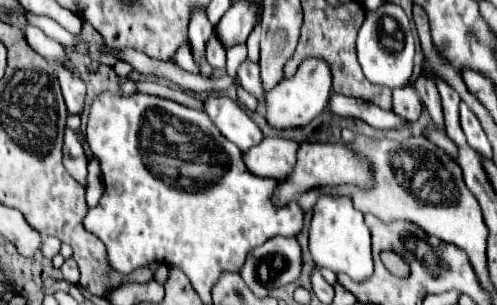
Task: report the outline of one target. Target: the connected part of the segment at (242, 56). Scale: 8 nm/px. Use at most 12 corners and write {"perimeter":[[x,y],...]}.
{"perimeter":[[246,43],[227,49],[226,70],[236,77],[247,58]]}

